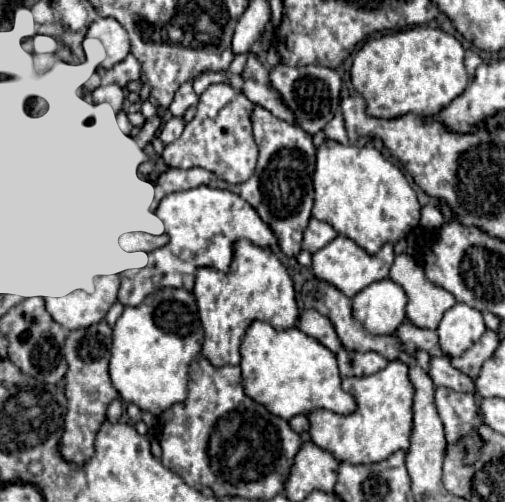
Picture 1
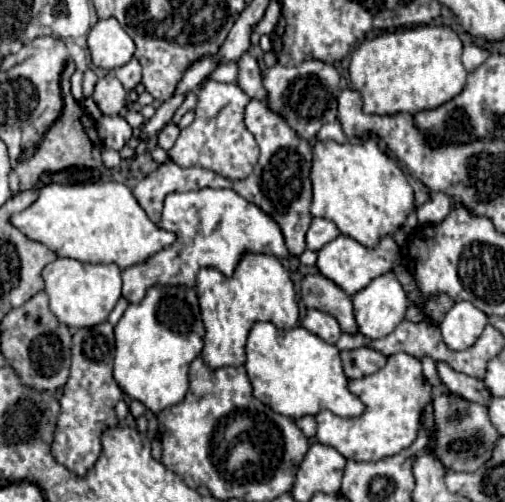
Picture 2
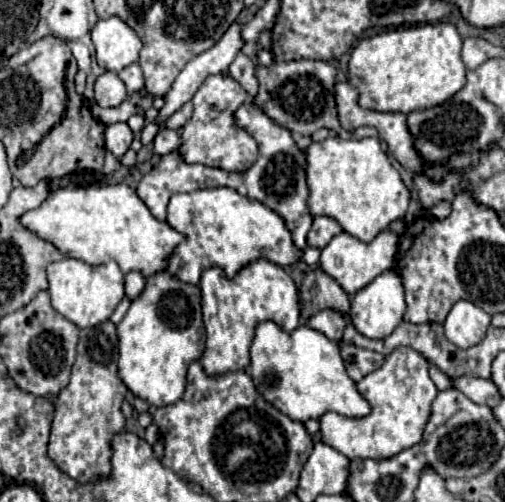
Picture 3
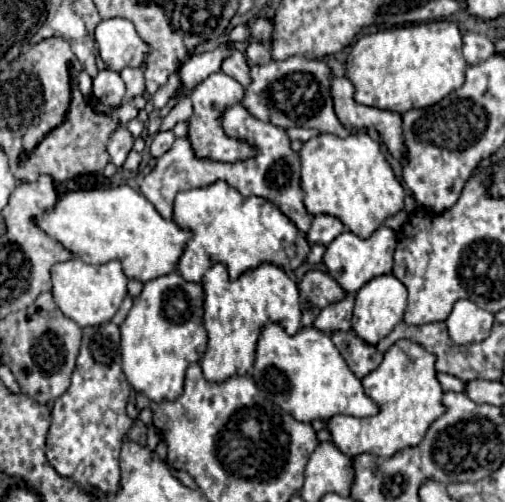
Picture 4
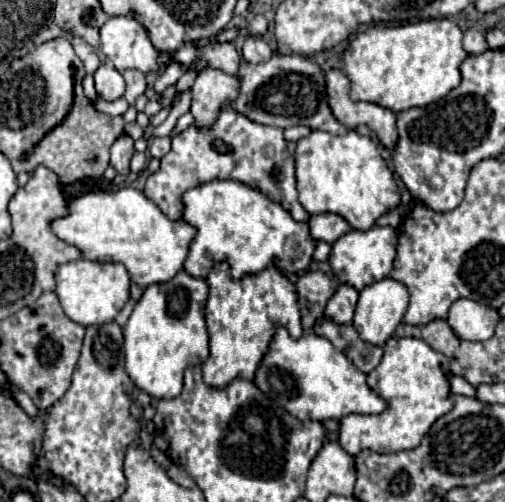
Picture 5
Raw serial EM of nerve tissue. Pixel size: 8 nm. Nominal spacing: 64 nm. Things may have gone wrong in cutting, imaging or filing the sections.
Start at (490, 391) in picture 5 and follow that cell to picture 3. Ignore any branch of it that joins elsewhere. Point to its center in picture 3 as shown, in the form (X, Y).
(480, 391)

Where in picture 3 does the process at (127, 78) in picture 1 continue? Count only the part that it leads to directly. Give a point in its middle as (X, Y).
(133, 76)

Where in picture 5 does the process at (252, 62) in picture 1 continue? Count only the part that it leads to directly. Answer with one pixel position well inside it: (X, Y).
(224, 57)

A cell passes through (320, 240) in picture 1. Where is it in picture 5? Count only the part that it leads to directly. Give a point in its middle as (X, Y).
(324, 227)

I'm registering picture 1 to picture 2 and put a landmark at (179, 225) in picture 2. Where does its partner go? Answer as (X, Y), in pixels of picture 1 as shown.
(179, 225)

